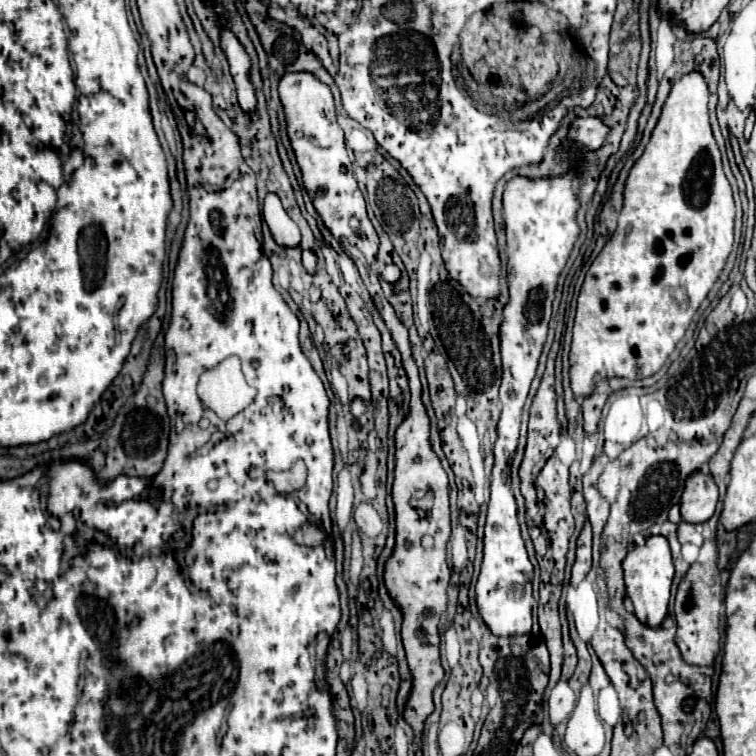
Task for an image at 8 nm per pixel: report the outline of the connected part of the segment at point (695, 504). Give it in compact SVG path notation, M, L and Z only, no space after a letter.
M697 471L685 479L685 489L681 495L681 517L689 523L707 521L717 505L719 493L713 477L709 473Z

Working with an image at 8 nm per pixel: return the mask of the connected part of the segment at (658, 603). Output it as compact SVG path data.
M649 537L643 547L633 547L627 557L623 559L623 573L625 573L625 591L627 597L633 603L633 613L635 617L649 627L659 627L661 621L667 615L667 605L669 605L669 591L671 591L671 581L675 575L673 561L671 561L671 551L669 543L665 537Z

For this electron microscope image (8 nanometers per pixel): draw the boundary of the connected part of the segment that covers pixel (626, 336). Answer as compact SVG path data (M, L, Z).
M697 71L677 79L663 103L661 117L643 155L629 171L617 229L595 257L577 297L573 343L569 351L569 381L575 399L589 397L597 377L643 379L655 375L683 339L695 311L727 263L733 247L735 203L731 185L721 169L721 153L711 133L707 101L707 83Z

